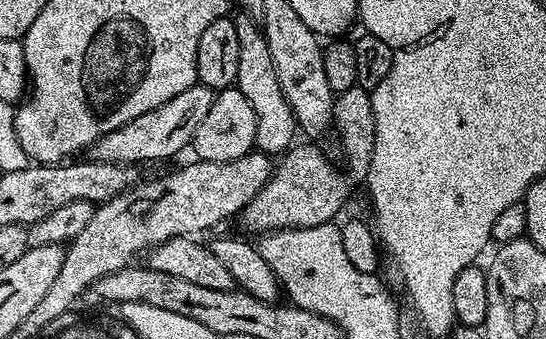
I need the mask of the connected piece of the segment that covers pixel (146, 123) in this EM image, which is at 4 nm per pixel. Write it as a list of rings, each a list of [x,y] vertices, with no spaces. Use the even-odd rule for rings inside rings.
[[[202,84],[177,92],[177,96],[173,96],[173,100],[165,100],[161,108],[153,108],[153,112],[145,112],[137,116],[137,120],[129,120],[129,124],[121,124],[121,128],[98,138],[89,148],[90,161],[135,166],[139,162],[163,162],[181,153],[186,146],[188,149],[194,143],[201,120],[205,120],[209,108],[213,108],[215,95],[216,91]]]

